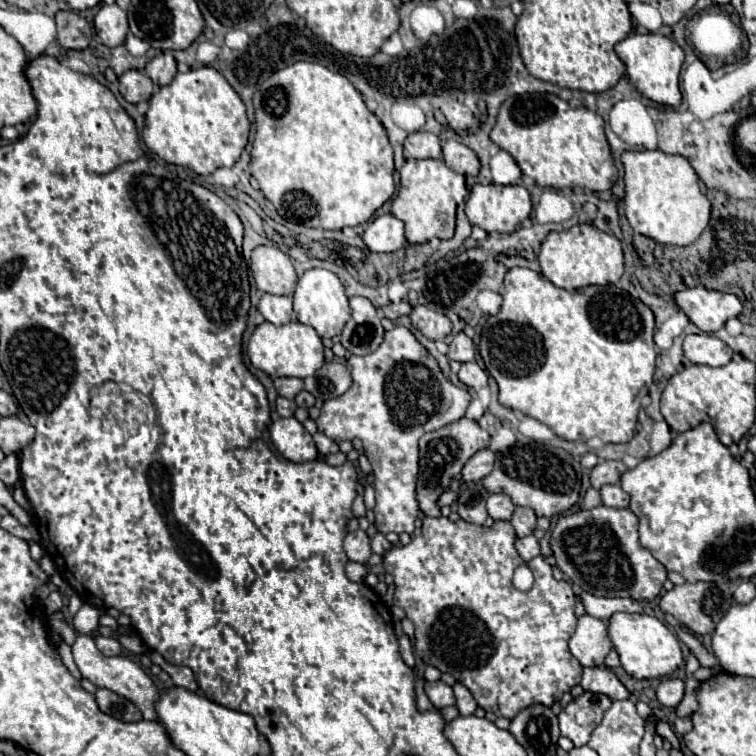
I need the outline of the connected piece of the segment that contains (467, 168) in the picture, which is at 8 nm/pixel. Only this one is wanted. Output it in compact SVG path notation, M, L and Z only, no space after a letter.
M444 140L442 142L442 152L444 152L444 162L458 174L472 174L476 176L480 172L480 160L474 150L468 146L456 142L456 140Z

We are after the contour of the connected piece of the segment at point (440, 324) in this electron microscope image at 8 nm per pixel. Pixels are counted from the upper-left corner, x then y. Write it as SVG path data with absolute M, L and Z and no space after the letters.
M426 306L412 308L410 320L430 340L444 340L452 330L452 322L448 316L444 316L442 312L434 312Z

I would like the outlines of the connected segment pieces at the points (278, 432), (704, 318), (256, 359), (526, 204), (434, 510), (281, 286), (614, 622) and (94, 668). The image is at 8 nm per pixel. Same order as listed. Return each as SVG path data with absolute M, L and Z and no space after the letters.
M294 416L278 418L276 422L272 422L270 434L276 450L290 462L306 462L318 458L318 450L312 436Z
M686 288L676 294L678 308L702 330L714 334L724 328L730 318L738 318L742 302L736 294L714 292L706 288Z
M262 322L248 342L248 356L254 368L266 372L268 376L294 376L294 378L308 378L318 372L324 364L324 346L320 336L314 328L300 324L300 322L288 322L282 326L274 326L270 322Z
M476 184L466 200L466 216L470 224L480 226L488 234L512 234L522 220L526 220L532 212L532 200L524 186L500 186L500 184Z
M460 418L452 424L446 424L434 432L426 432L420 438L420 474L418 474L418 502L426 516L440 516L440 508L436 506L438 496L446 490L450 480L462 470L466 460L474 456L478 450L490 444L490 434L478 426L476 420Z
M258 246L252 252L252 276L256 288L276 296L292 296L296 290L296 272L290 258L274 246Z
M618 612L608 620L608 634L620 656L622 668L636 680L670 676L684 662L678 638L654 616Z
M76 636L74 644L72 644L72 654L74 654L74 662L80 670L80 674L84 678L88 678L90 682L94 682L98 688L108 688L124 698L128 698L140 712L142 712L142 718L144 720L158 720L158 714L156 714L156 702L160 698L160 690L154 686L154 682L150 680L150 676L138 666L134 664L132 660L124 658L124 656L104 656L96 644L94 644L94 638L90 636Z

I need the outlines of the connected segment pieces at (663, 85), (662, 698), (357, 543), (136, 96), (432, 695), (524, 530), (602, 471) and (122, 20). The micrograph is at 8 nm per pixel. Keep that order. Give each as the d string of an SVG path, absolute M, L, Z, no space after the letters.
M634 32L622 42L618 42L614 50L620 56L620 60L626 64L626 74L630 82L642 96L650 98L652 102L666 104L666 106L680 104L682 94L680 94L678 78L680 78L680 68L684 62L684 50L672 38L666 38L662 34L652 34L652 32L648 34Z
M680 678L662 680L660 686L656 688L656 698L658 698L658 702L662 702L664 706L674 710L680 704L680 700L684 698L684 680L680 680Z
M354 530L350 534L346 534L344 538L344 552L348 554L350 560L354 562L360 562L360 564L366 564L366 560L370 558L370 538L364 530Z
M128 70L120 76L120 94L132 102L132 104L138 104L142 100L150 100L154 92L154 84L152 80L144 74L144 72L138 72L138 70Z
M438 680L438 682L426 682L426 694L428 694L430 702L436 708L446 708L446 706L456 704L452 688L448 684L444 684L442 680Z
M516 508L514 510L514 516L510 520L510 524L514 526L516 534L522 538L522 536L528 536L536 530L536 514L532 508Z
M604 460L600 464L596 464L592 468L592 474L590 474L590 482L594 488L602 488L604 484L618 484L620 482L620 476L626 472L628 468L624 466L624 462L620 460Z
M102 4L98 14L94 16L94 28L104 46L120 46L124 44L124 38L128 34L126 12L120 10L116 4Z

